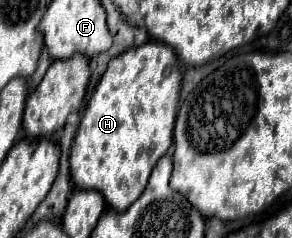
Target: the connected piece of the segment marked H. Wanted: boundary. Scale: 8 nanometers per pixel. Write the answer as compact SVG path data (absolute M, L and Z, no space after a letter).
M148 41L108 63L90 97L70 151L70 171L78 189L96 189L114 211L126 211L146 189L156 161L170 149L182 73L172 47Z

